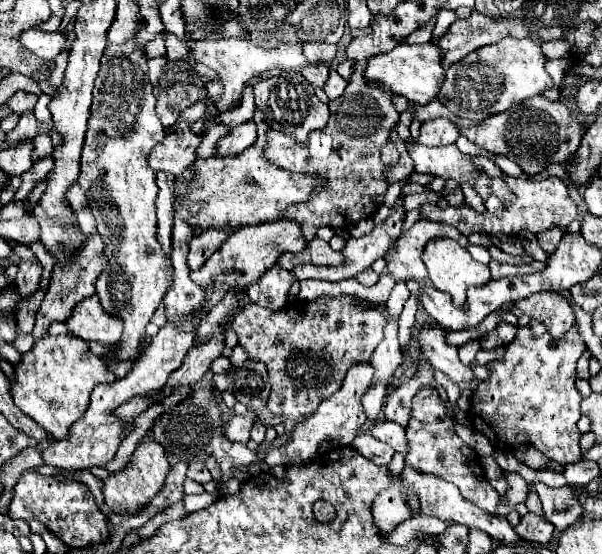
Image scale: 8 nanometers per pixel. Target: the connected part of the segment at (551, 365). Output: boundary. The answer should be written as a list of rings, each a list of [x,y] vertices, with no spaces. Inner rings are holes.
[[[577,326],[563,338],[551,338],[551,334],[533,338],[529,328],[519,328],[515,340],[507,344],[505,358],[489,364],[491,376],[473,392],[475,430],[487,436],[495,450],[513,452],[527,444],[561,466],[575,464],[583,458],[577,428],[583,398],[575,388],[575,364],[583,352],[585,344]]]

